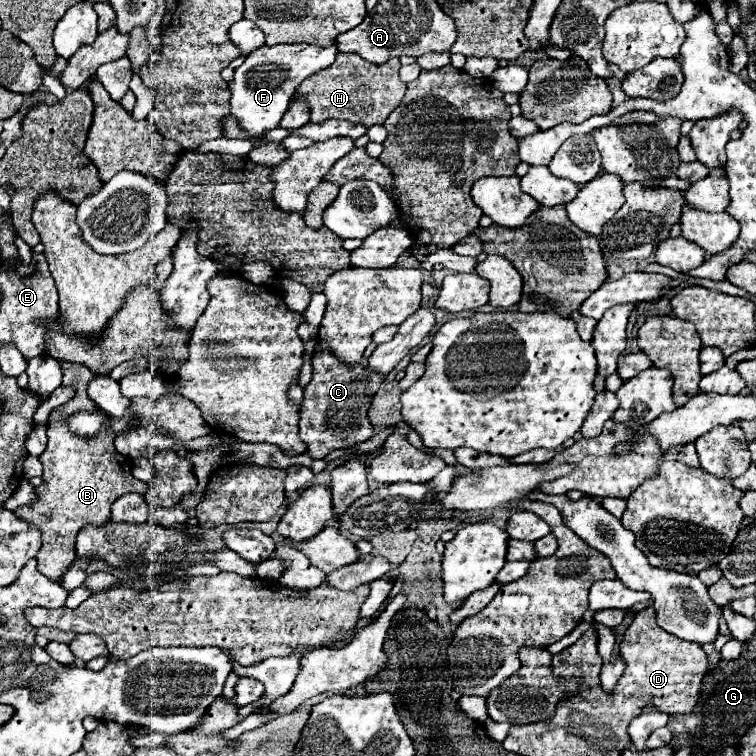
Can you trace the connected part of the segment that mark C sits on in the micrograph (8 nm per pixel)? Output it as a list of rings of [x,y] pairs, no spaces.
[[[316,347],[312,363],[314,377],[304,389],[304,403],[300,407],[300,439],[308,445],[310,457],[322,459],[334,449],[348,449],[372,437],[374,431],[366,413],[372,395],[386,375],[374,373],[366,365],[344,365],[322,347]]]

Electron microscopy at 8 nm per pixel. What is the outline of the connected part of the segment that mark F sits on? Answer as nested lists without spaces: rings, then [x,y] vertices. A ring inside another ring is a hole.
[[[274,45],[260,47],[246,55],[244,63],[234,71],[230,87],[230,115],[238,121],[248,137],[262,137],[266,131],[276,129],[284,111],[290,105],[294,89],[310,75],[330,67],[336,59],[336,45]]]

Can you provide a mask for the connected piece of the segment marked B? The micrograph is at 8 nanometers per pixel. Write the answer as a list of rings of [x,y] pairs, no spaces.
[[[58,361],[60,369],[64,373],[62,387],[72,387],[74,397],[56,407],[48,417],[48,447],[40,455],[40,461],[44,465],[44,483],[36,489],[40,495],[40,501],[34,505],[26,505],[16,509],[16,515],[26,519],[28,523],[36,525],[42,531],[42,549],[38,551],[38,569],[58,581],[62,579],[62,573],[74,559],[74,543],[76,535],[82,525],[102,525],[110,519],[110,507],[112,503],[122,497],[124,493],[148,493],[148,483],[136,479],[132,475],[130,461],[120,455],[114,449],[114,433],[104,427],[104,431],[96,433],[96,437],[84,439],[76,437],[76,433],[70,431],[68,419],[78,411],[100,411],[92,399],[88,399],[88,383],[90,379],[98,377],[98,373],[90,371],[82,363],[68,363]]]

